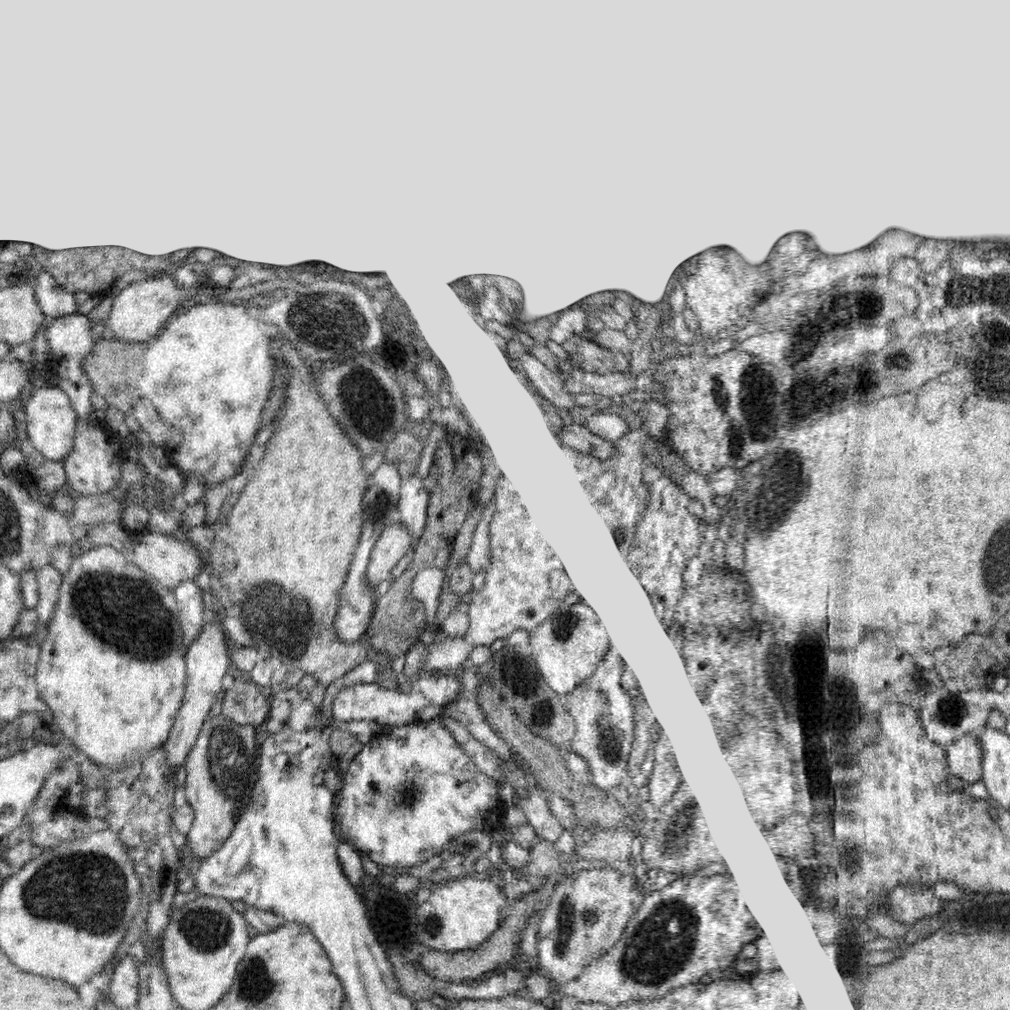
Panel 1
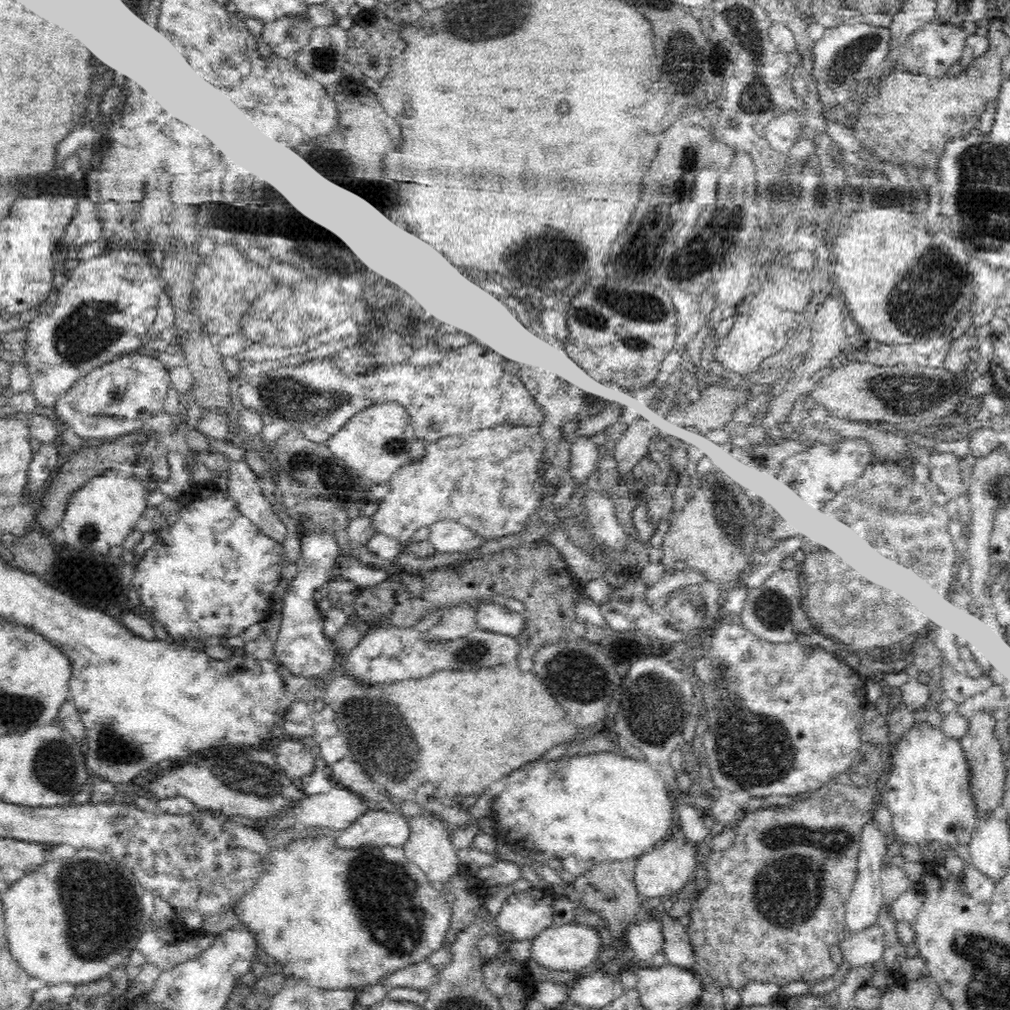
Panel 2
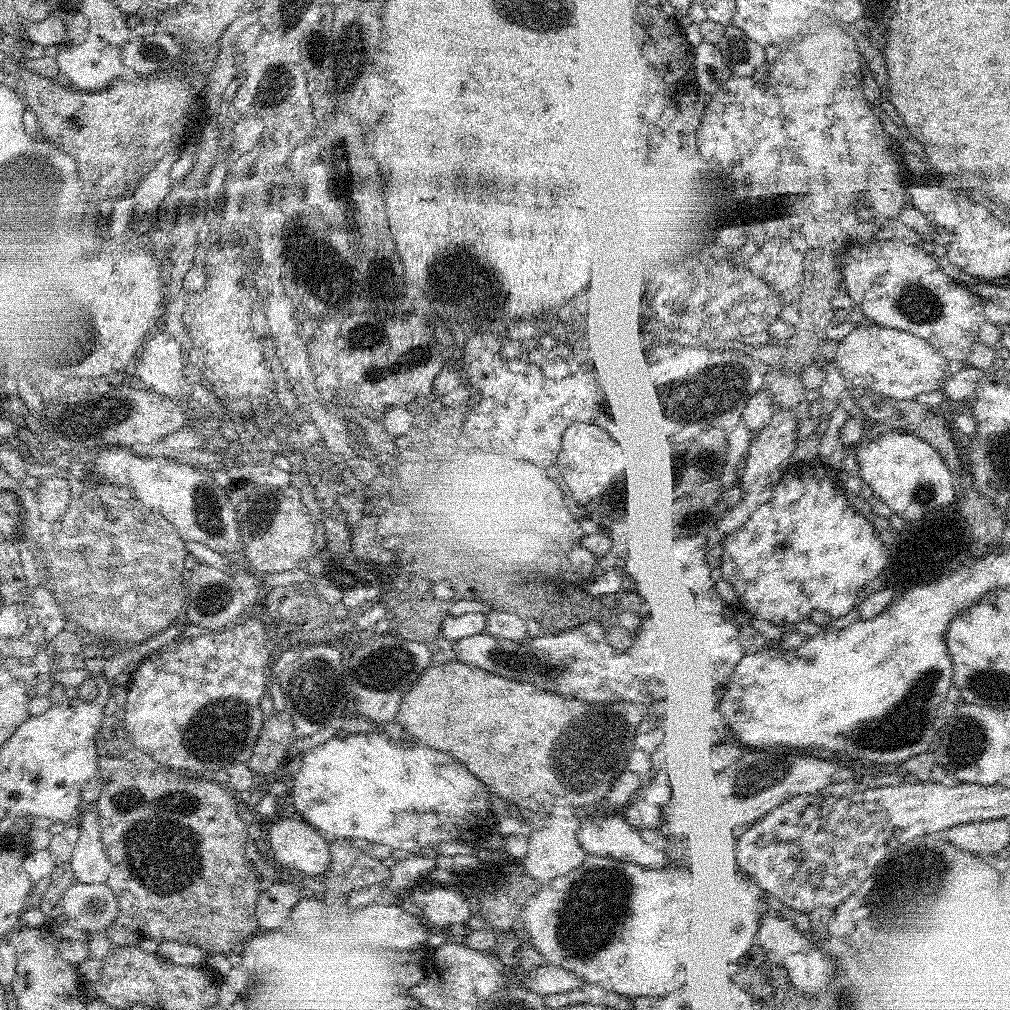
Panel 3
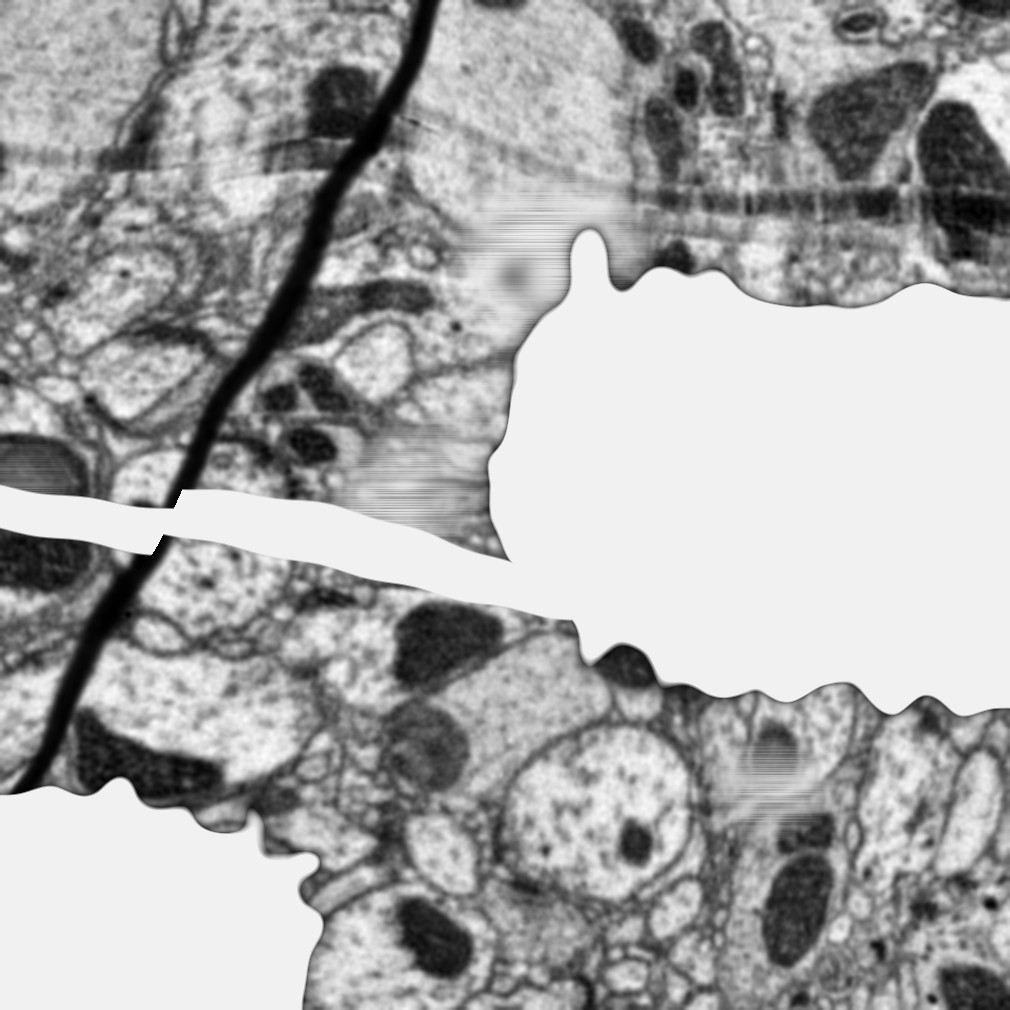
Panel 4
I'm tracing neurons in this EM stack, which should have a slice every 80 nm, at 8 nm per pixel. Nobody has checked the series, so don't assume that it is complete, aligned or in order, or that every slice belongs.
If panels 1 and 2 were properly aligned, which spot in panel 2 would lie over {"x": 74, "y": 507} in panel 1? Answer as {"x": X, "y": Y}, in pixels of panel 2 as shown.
{"x": 483, "y": 937}

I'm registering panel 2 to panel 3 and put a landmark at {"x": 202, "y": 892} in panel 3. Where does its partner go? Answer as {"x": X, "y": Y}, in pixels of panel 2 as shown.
{"x": 750, "y": 928}

